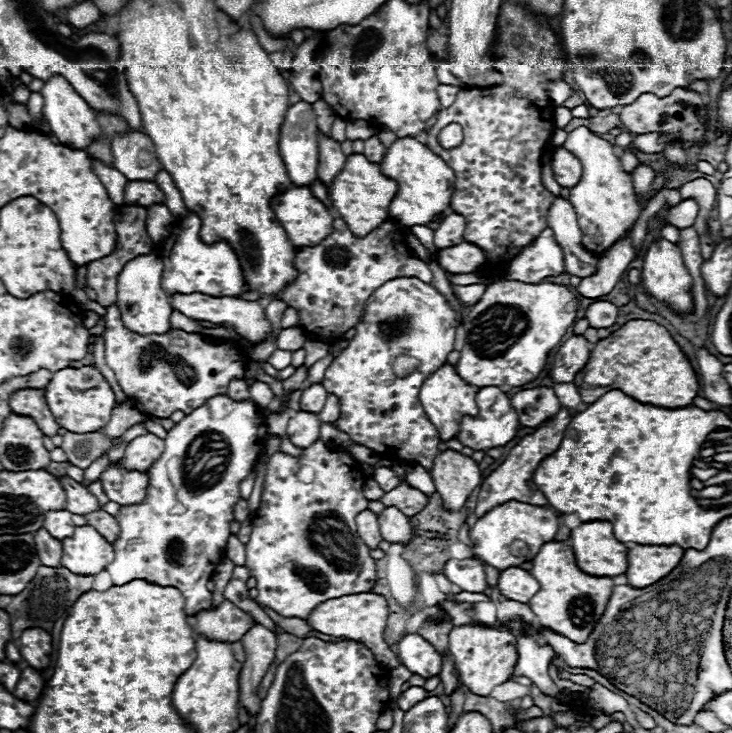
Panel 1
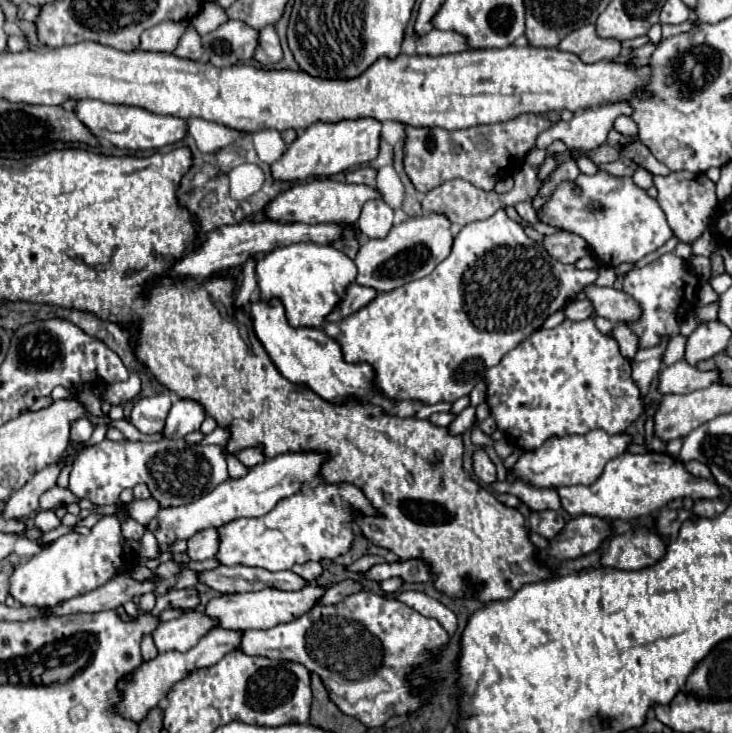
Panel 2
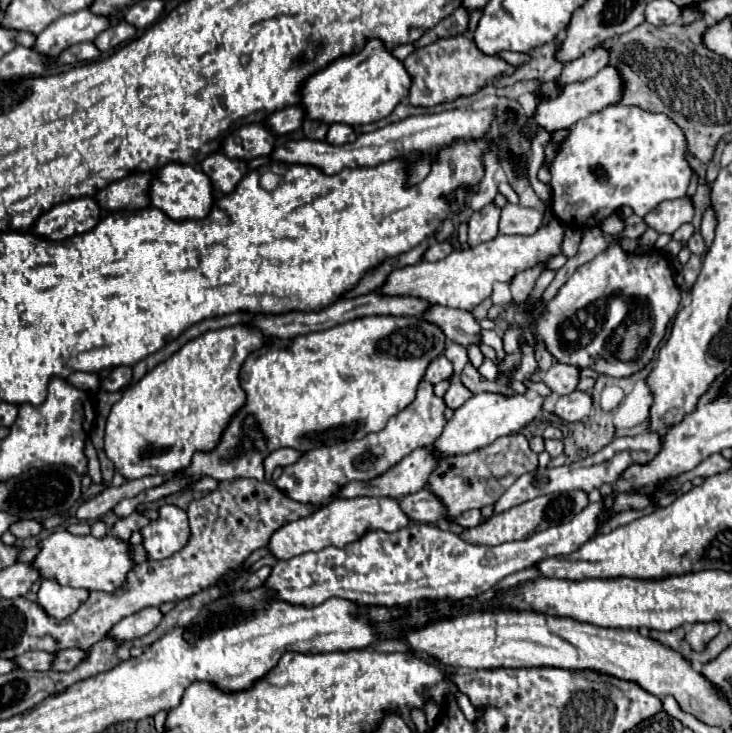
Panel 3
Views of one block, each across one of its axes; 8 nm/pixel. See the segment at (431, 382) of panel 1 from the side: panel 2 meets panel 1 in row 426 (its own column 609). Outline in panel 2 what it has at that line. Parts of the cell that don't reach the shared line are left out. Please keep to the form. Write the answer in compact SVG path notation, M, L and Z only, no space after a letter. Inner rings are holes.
M590 430L586 434L568 434L568 436L552 436L536 450L524 450L512 470L506 474L506 482L522 480L534 488L562 488L576 484L592 484L604 470L606 462L624 454L630 444L628 434L610 436L604 430Z

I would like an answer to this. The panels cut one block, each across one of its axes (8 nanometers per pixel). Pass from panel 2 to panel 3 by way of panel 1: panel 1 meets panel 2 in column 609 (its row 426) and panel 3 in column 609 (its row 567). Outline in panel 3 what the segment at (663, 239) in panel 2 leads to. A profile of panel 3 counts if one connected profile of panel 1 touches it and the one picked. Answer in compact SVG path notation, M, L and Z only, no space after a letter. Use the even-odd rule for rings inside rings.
M616 104L602 112L596 112L570 128L562 150L550 164L550 188L552 188L552 212L566 228L594 228L622 206L630 206L638 216L652 212L662 200L680 198L690 184L692 168L686 160L684 130L676 126L666 114L648 114L636 106Z

